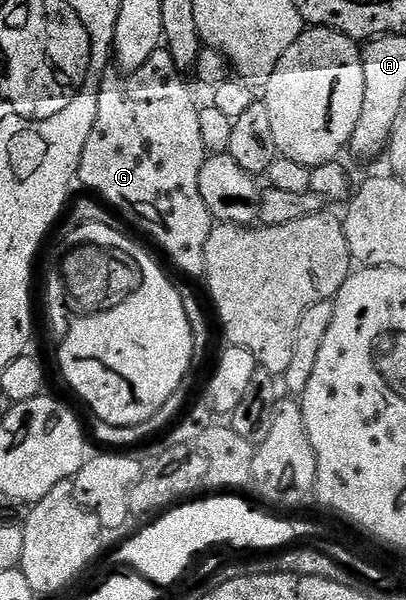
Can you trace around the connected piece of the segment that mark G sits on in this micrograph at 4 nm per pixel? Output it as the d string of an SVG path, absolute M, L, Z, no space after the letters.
M166 48L155 50L141 68L124 74L114 73L108 73L99 84L97 120L93 132L89 132L89 140L85 140L85 152L81 152L78 185L102 199L112 211L120 210L171 257L172 264L181 273L202 275L205 240L209 240L213 219L199 191L201 168L209 157L205 144L201 144L200 107L195 106L183 83L184 77L175 69Z

